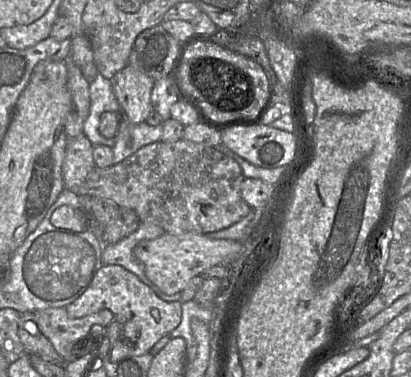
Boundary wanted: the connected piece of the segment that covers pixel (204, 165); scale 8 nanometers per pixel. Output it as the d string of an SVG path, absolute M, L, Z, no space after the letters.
M183 138L175 142L162 140L147 144L123 161L106 168L94 167L77 188L70 188L78 195L96 196L110 200L119 207L133 210L140 221L157 224L166 233L194 232L208 234L237 223L251 210L241 195L245 177L240 165L214 147Z

